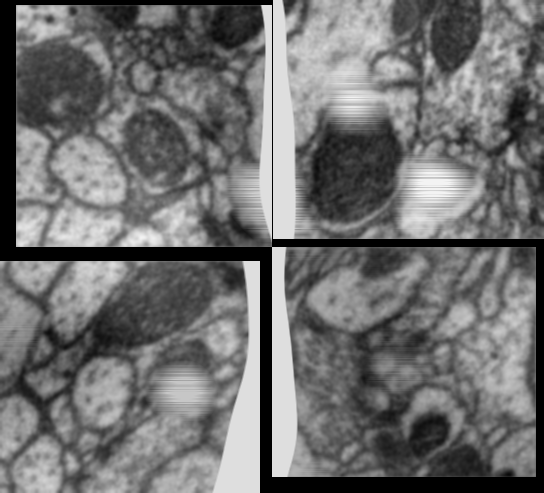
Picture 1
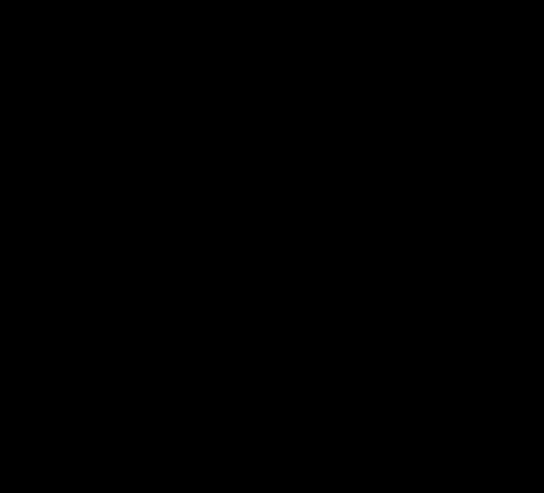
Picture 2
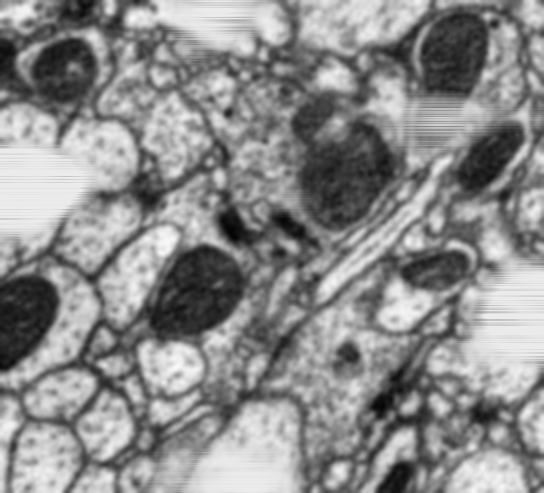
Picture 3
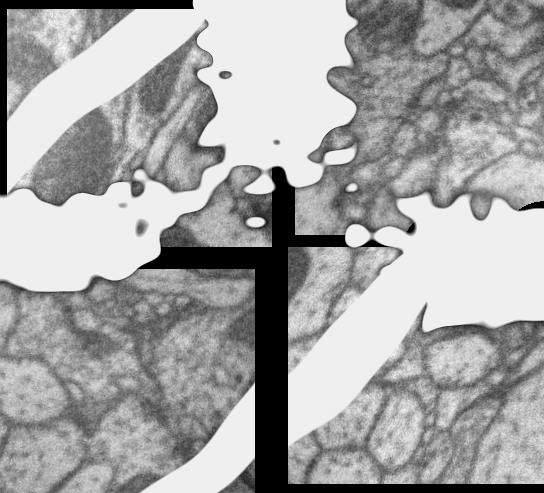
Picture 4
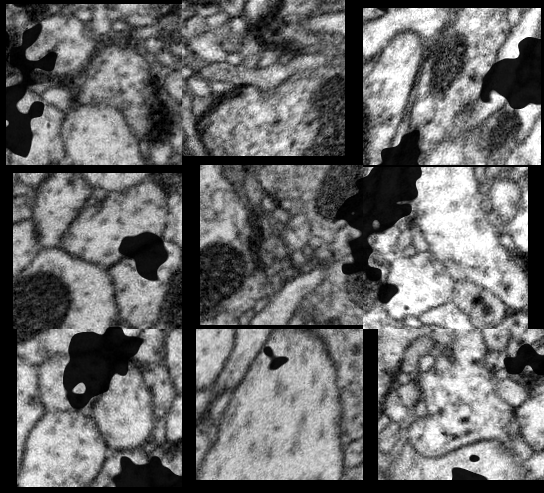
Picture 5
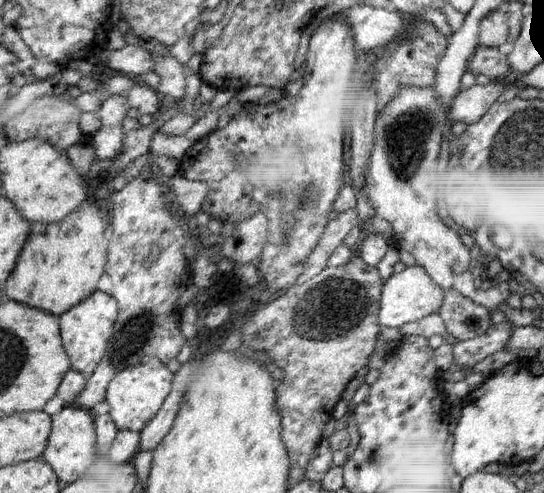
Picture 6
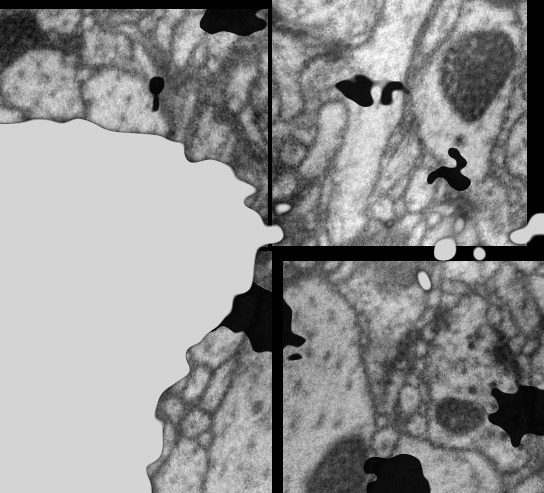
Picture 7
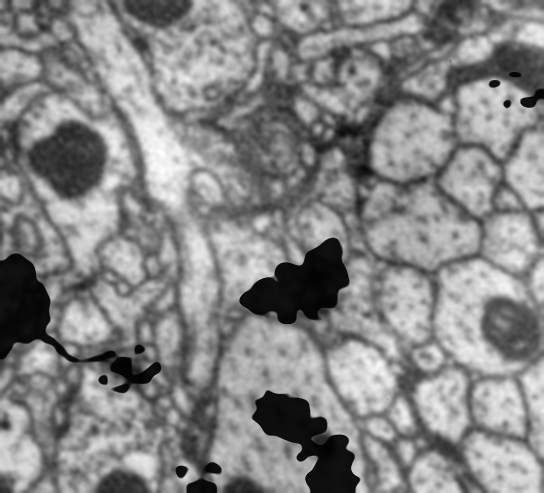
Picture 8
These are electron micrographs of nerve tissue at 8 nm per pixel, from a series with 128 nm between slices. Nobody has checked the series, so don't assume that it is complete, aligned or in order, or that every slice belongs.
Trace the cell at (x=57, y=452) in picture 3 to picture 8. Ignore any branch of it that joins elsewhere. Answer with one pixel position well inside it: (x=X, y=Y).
(x=504, y=469)

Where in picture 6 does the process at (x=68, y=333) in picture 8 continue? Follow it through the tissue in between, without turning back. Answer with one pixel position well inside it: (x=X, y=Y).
(x=410, y=297)

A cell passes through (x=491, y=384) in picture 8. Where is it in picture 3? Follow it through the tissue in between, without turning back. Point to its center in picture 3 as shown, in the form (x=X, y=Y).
(x=63, y=396)

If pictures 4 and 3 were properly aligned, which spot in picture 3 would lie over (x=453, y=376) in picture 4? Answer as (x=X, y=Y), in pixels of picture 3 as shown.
(x=167, y=381)

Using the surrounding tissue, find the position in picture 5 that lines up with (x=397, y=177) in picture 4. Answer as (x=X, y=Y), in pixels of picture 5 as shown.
(x=388, y=449)

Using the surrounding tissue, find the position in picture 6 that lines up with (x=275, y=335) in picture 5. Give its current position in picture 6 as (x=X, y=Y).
(x=207, y=390)

